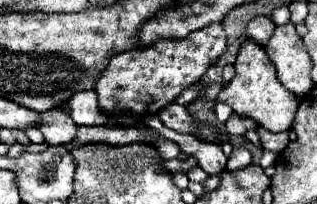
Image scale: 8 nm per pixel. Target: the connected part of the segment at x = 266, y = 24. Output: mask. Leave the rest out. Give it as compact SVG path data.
M257 16L247 26L247 38L259 46L265 46L269 42L269 36L273 34L273 28L275 24L267 16Z

